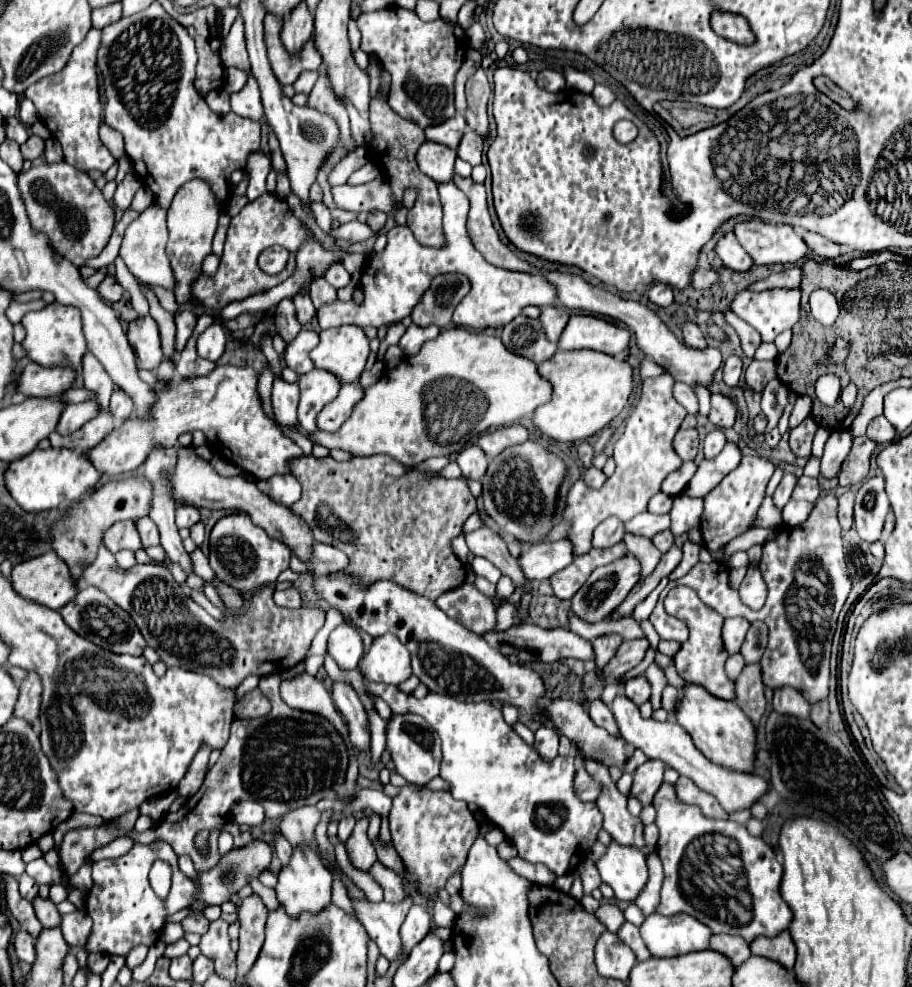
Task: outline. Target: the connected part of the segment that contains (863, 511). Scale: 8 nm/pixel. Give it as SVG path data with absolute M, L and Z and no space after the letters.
M874 476L866 480L856 494L856 508L854 508L854 522L862 540L866 542L880 540L880 532L888 510L890 502L885 492L884 478Z

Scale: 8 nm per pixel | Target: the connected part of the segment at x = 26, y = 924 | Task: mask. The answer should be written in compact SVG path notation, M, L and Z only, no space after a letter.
M2 876L4 878L4 884L6 884L6 904L12 912L12 916L20 922L20 926L32 936L32 938L38 938L42 926L34 914L34 908L32 908L32 902L24 900L18 892L18 880L12 878L12 876Z

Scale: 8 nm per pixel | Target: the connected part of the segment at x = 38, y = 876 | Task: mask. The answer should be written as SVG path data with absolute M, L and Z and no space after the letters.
M38 858L38 860L32 860L30 864L26 864L26 874L30 878L34 878L38 882L38 886L42 886L42 884L54 886L54 884L62 884L62 880L64 880L64 872L60 868L50 868L44 862L44 858Z

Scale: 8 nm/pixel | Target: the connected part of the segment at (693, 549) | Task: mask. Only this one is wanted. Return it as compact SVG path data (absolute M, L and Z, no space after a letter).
M686 540L684 546L682 546L682 562L676 566L676 570L674 570L668 578L670 578L670 580L676 580L676 578L684 576L684 574L698 562L698 554L700 554L700 550L702 550L700 544L692 542L692 540Z

